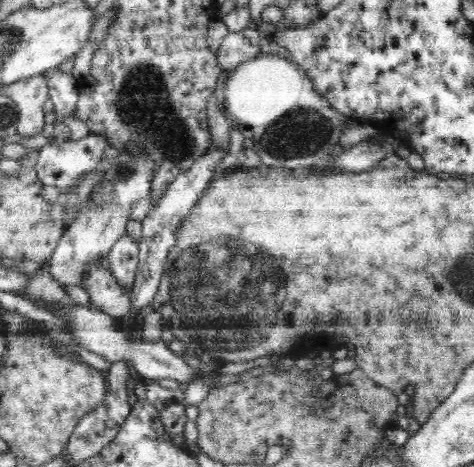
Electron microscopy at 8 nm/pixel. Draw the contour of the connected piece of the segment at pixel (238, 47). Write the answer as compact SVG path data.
M229 32L216 52L219 56L220 72L230 74L238 65L261 55L260 46L254 46L240 32Z

